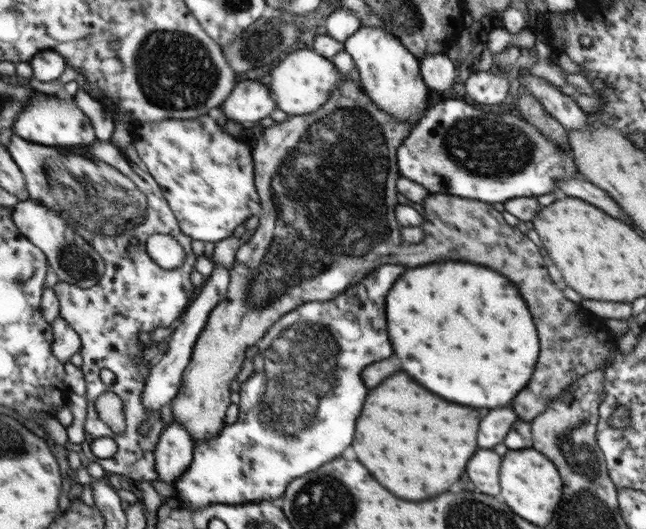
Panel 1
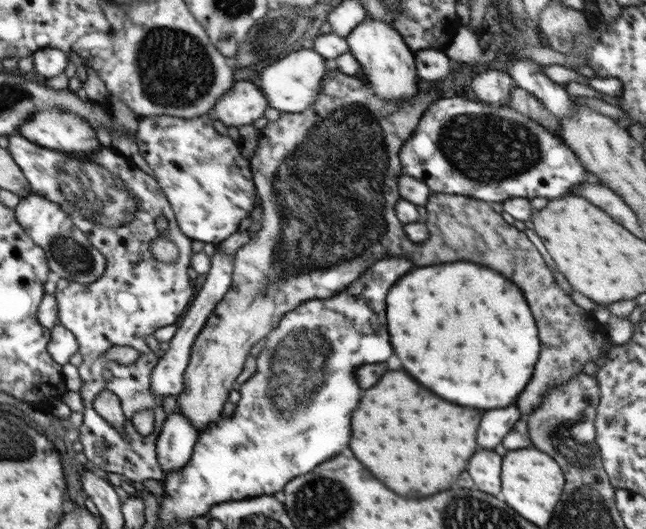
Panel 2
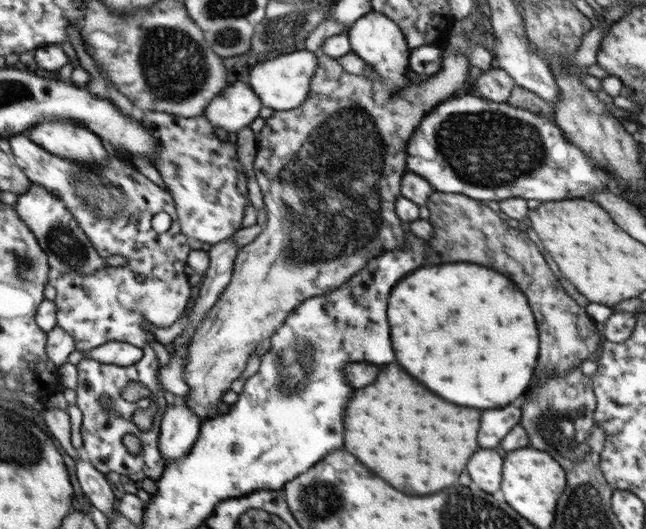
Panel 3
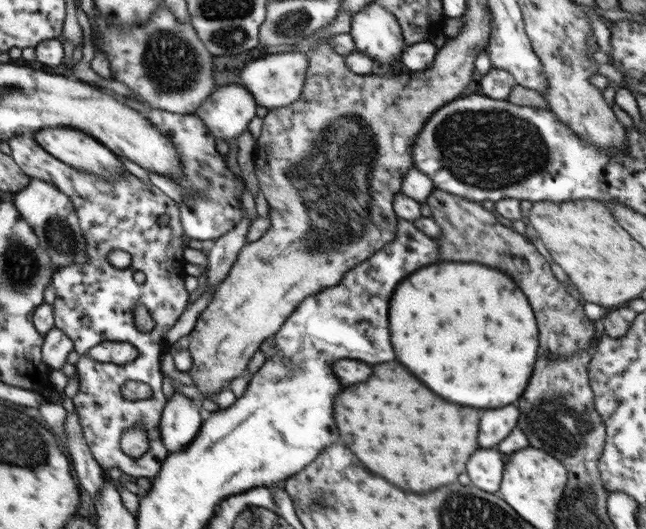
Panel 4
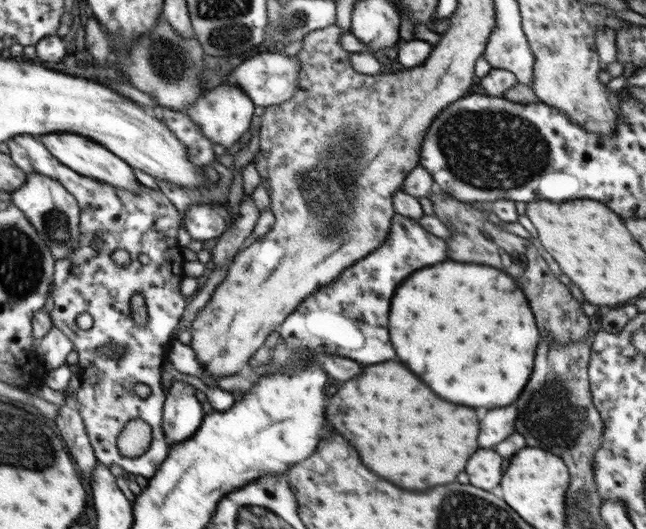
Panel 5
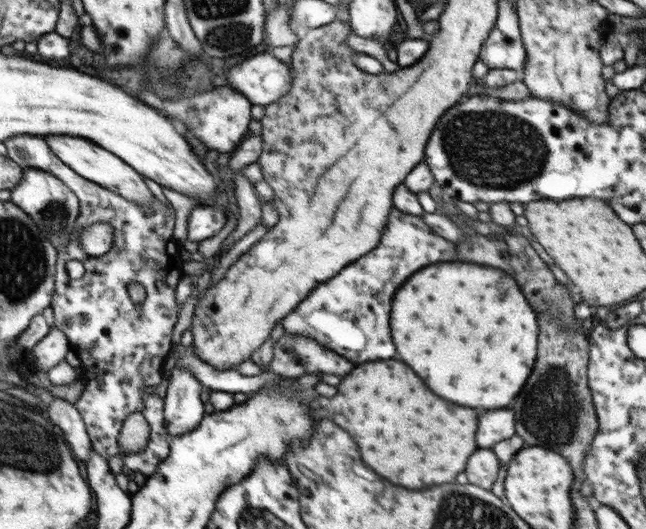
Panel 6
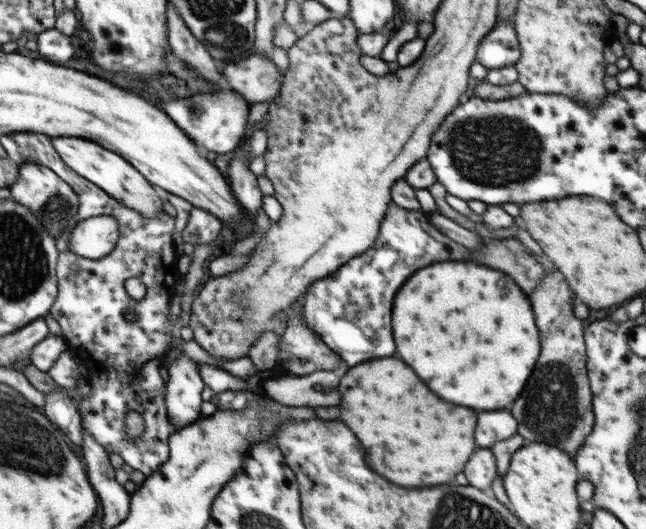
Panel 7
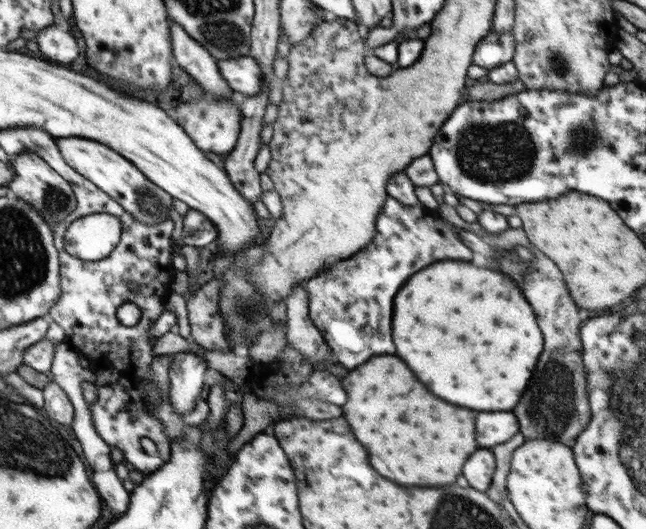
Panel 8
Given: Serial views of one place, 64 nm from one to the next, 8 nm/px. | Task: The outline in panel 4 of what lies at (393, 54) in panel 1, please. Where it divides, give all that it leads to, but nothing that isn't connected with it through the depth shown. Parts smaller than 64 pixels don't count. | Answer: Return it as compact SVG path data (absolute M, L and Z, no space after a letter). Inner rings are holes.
M370 1L366 7L351 16L350 35L354 38L356 53L370 57L374 62L390 64L394 68L394 63L402 61L402 53L406 48L406 42L402 34L401 26L388 9L384 9L378 1Z

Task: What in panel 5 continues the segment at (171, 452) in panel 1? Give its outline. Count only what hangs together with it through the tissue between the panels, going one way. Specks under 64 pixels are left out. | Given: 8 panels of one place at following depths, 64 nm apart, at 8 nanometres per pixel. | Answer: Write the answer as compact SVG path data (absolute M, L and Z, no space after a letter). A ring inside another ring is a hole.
M174 379L166 392L163 406L162 429L168 444L184 441L194 435L205 417L202 403L196 398L196 388L185 381Z

